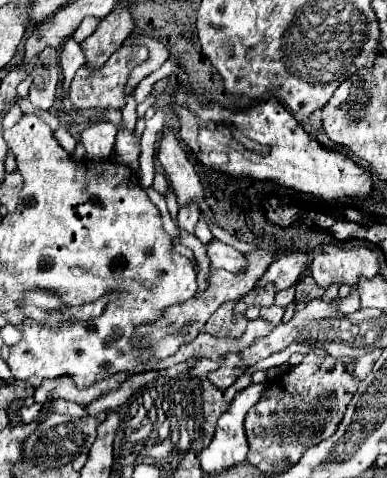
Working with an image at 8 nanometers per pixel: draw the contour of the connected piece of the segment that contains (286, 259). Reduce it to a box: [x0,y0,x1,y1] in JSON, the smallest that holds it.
[257,253,309,291]

